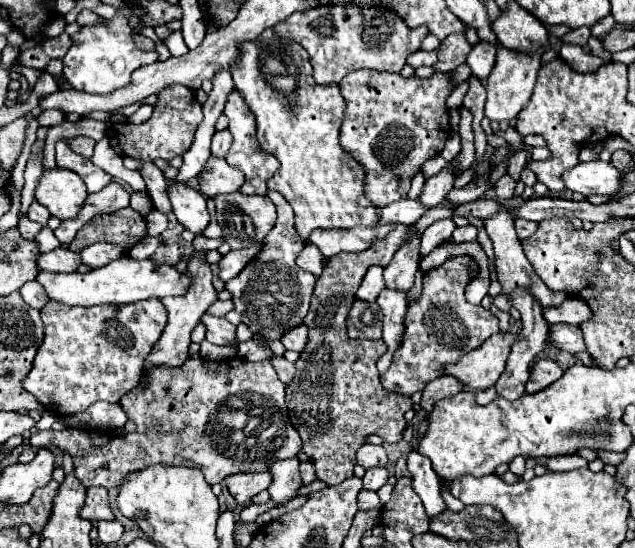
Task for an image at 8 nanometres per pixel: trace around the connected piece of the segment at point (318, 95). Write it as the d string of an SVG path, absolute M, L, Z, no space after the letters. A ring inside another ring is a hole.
M266 28L256 40L244 42L238 46L240 58L232 64L232 76L236 90L244 96L250 110L256 116L258 124L258 142L262 150L276 156L280 168L268 180L268 190L280 192L288 204L294 208L296 216L296 232L302 240L310 236L316 228L352 228L352 226L376 226L378 224L378 208L364 198L364 176L362 166L350 158L340 146L340 124L344 118L346 102L334 86L320 86L312 78L312 66L308 62L308 54L296 42L286 42L286 38L278 38L274 28Z

